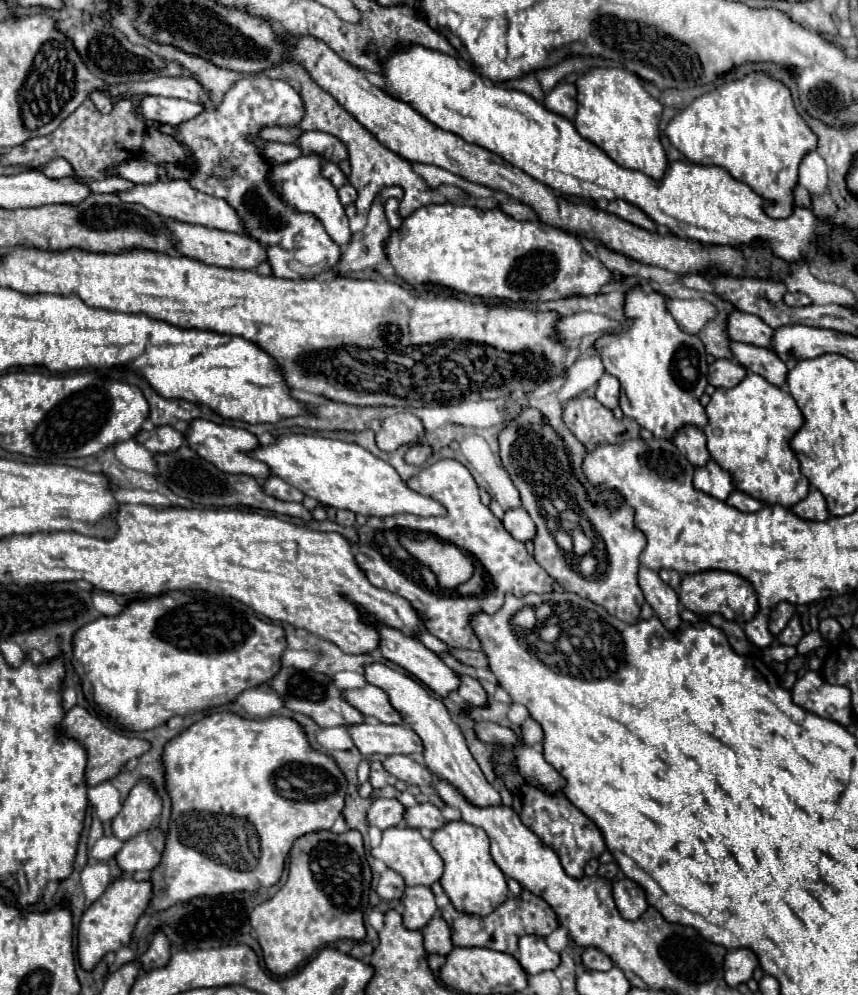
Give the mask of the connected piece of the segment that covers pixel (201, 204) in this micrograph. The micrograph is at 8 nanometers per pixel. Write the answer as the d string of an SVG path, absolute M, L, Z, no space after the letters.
M158 181L154 185L136 185L132 191L120 193L120 199L126 203L140 203L154 213L172 217L182 223L202 225L202 227L230 231L230 233L246 233L244 221L240 219L240 215L236 215L236 211L232 211L232 207L228 207L226 199L216 199L212 195L204 195L202 191L196 191L194 187L190 187L188 181Z

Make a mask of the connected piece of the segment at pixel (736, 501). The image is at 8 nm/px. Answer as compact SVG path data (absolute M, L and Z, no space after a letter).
M734 491L728 499L726 499L728 505L740 509L740 511L760 511L764 507L764 503L760 503L758 499L742 493L742 491Z

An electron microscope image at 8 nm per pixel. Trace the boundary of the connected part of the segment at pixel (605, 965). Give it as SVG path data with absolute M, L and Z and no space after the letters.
M594 947L582 953L582 963L586 969L596 969L596 971L610 971L614 967L612 961L600 949L594 949Z

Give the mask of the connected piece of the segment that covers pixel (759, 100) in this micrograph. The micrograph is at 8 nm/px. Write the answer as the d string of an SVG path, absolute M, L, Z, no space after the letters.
M748 75L740 81L724 83L714 91L698 97L682 113L678 113L666 127L666 137L690 163L724 167L734 179L750 185L762 199L770 199L766 215L772 219L786 219L794 211L794 187L798 183L798 167L808 151L818 147L816 135L796 113L788 87L766 75Z

